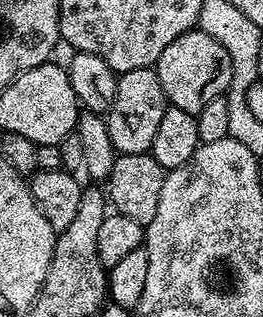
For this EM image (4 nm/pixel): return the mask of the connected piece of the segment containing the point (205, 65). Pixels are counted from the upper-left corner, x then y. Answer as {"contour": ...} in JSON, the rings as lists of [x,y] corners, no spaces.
{"contour":[[[196,27],[185,35],[177,35],[165,51],[161,51],[161,59],[153,67],[157,79],[161,83],[161,91],[167,97],[167,104],[172,109],[199,113],[205,103],[224,96],[231,87],[231,56],[213,35],[205,35]]]}

